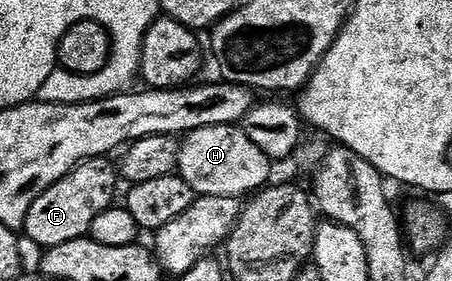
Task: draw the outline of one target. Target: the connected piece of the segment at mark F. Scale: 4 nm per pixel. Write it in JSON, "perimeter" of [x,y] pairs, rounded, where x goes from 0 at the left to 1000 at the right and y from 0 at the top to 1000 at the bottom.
{"perimeter":[[[235,562],[184,577],[133,633],[133,648],[97,676],[97,690],[88,690],[88,705],[80,705],[62,747],[53,836],[71,865],[86,868],[93,890],[197,843],[204,790],[254,722],[252,680],[265,658],[265,626],[243,577]]]}

